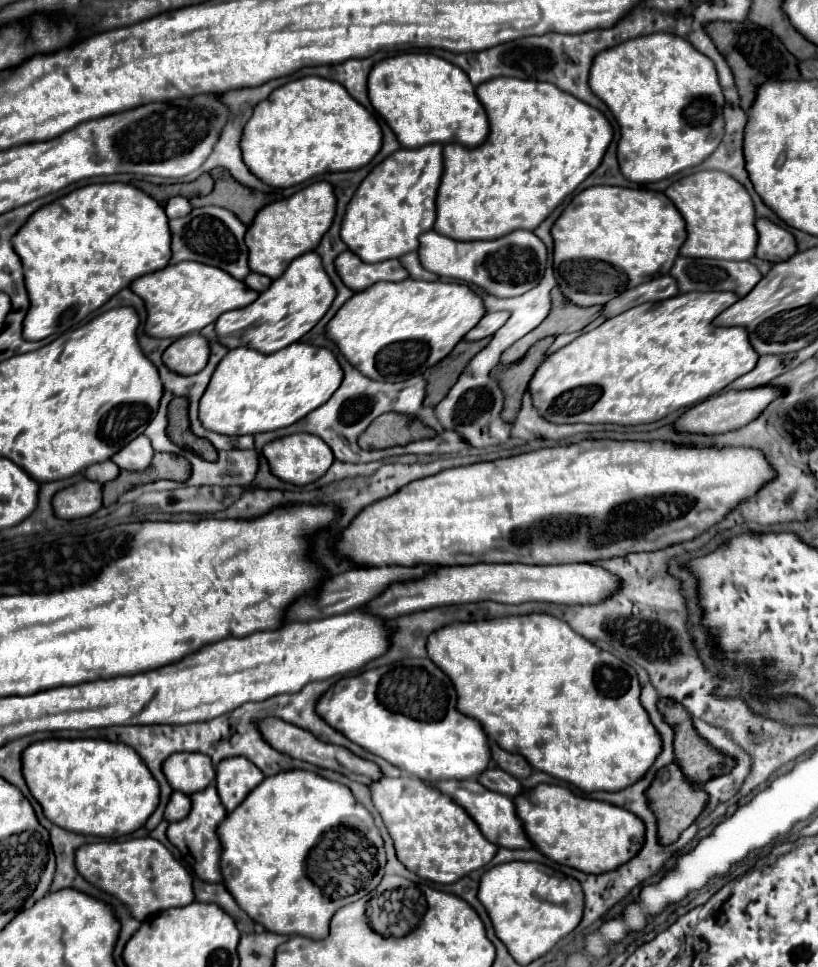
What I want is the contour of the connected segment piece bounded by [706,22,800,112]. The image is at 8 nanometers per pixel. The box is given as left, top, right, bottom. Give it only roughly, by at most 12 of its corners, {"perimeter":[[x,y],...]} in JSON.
{"perimeter":[[712,22],[748,112],[764,82],[798,80],[798,60],[752,22]]}

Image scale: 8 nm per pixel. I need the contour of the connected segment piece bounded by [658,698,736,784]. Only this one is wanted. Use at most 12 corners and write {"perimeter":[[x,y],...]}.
{"perimeter":[[672,698],[658,708],[676,732],[674,754],[694,784],[730,772],[732,756],[700,738],[690,712]]}

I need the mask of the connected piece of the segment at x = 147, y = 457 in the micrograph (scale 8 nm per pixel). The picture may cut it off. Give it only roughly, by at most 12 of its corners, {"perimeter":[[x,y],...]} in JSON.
{"perimeter":[[146,436],[134,438],[112,462],[122,470],[144,470],[154,456]]}

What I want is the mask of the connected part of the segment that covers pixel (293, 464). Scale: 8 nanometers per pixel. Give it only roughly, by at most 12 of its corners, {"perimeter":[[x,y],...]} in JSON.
{"perimeter":[[314,434],[266,444],[270,470],[284,482],[318,480],[334,462]]}

